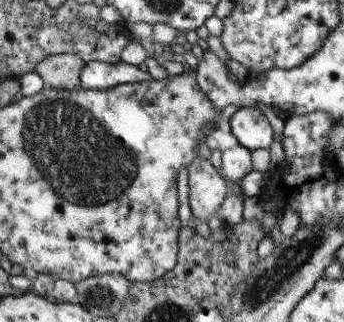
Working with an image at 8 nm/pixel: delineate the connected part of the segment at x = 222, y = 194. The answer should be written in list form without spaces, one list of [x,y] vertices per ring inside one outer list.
[[[197,156],[188,167],[189,205],[195,219],[208,223],[226,199],[228,187],[210,160]]]

